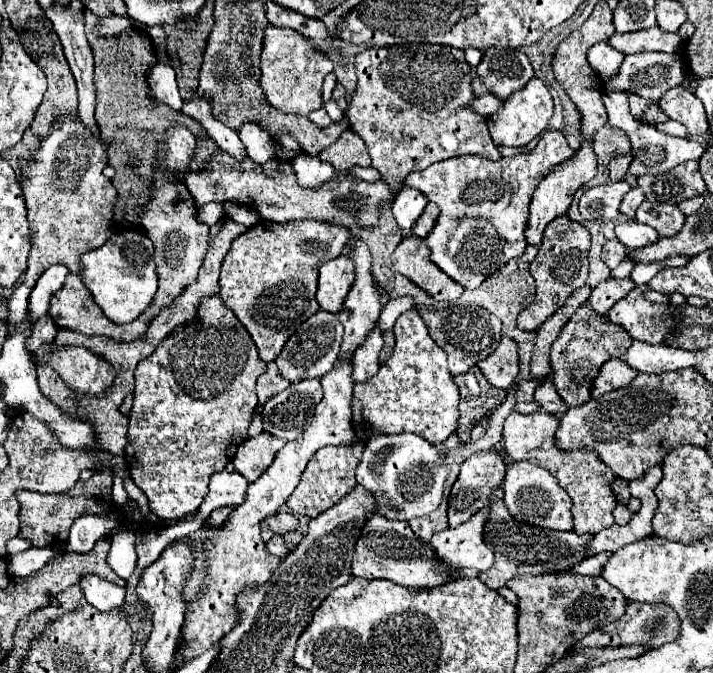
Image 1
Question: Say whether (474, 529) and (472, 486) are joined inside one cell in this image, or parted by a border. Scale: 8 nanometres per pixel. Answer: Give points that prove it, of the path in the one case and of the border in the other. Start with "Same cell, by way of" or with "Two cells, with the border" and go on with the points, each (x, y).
Two cells, with the border (449, 528), (456, 528), (458, 525), (470, 521), (478, 511), (481, 511), (486, 506), (494, 491), (502, 485)

